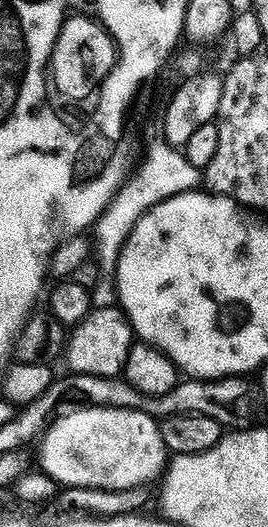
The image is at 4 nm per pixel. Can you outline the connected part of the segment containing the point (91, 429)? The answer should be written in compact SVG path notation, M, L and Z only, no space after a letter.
M80 406L65 411L49 423L39 444L39 467L65 489L141 488L151 485L151 480L165 471L170 460L166 442L162 442L157 417L149 416L147 412L137 412L135 408Z

